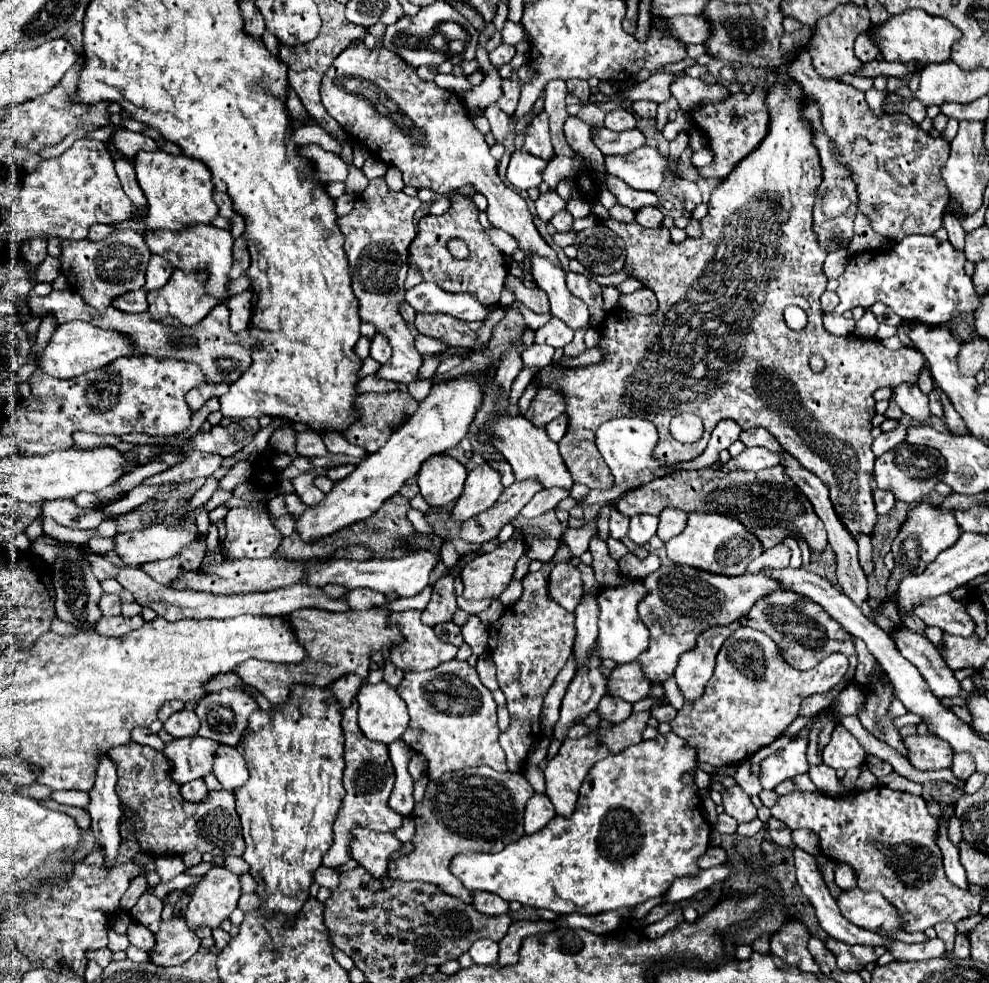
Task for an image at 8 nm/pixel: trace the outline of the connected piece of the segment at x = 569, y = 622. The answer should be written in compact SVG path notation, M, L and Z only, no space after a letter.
M559 542L553 560L543 562L539 572L523 576L523 596L509 606L503 616L489 626L489 650L497 666L497 680L507 696L507 708L511 714L511 726L499 736L499 744L507 754L509 772L519 772L527 760L533 742L539 738L539 714L543 698L561 672L569 656L573 654L575 640L575 616L563 610L549 594L549 574L555 562L569 562L571 550Z

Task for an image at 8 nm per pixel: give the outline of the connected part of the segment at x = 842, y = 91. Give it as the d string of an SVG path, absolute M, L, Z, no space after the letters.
M807 50L799 52L799 56L791 62L787 72L803 86L805 94L817 100L823 118L823 130L829 136L831 146L835 146L835 158L839 158L839 164L847 166L847 170L851 172L851 180L855 182L859 194L857 210L869 218L871 228L877 234L895 242L901 242L911 234L937 232L943 226L943 212L949 204L949 194L939 174L939 168L947 162L949 142L945 142L941 136L933 138L929 132L921 130L919 124L911 122L907 114L885 114L881 118L875 118L863 98L865 94L845 82L821 78L813 68Z

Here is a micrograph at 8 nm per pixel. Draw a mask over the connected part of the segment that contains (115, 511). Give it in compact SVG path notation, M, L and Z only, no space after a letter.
M139 484L139 486L133 488L125 498L107 504L107 506L103 508L103 514L107 514L107 518L115 518L115 516L127 514L127 512L135 510L137 506L141 506L149 496L155 496L157 492L163 492L163 490L165 490L163 486L143 486L143 484Z

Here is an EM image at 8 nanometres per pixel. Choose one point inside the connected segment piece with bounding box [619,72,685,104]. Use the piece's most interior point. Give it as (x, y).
(657, 88)

